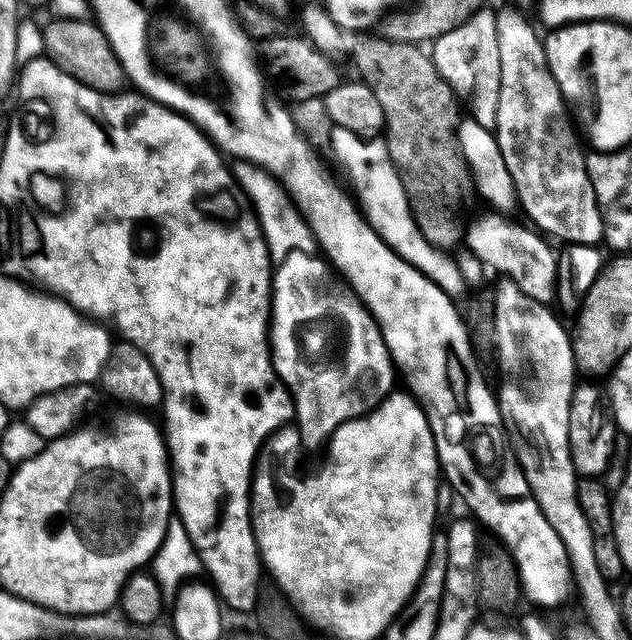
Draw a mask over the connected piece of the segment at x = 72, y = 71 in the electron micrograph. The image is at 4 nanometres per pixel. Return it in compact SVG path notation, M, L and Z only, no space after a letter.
M63 18L53 20L45 30L45 50L50 62L54 62L60 70L67 72L67 76L79 80L79 84L95 92L119 94L126 89L127 79L123 64L119 56L115 56L115 48L111 48L107 36L96 21Z

